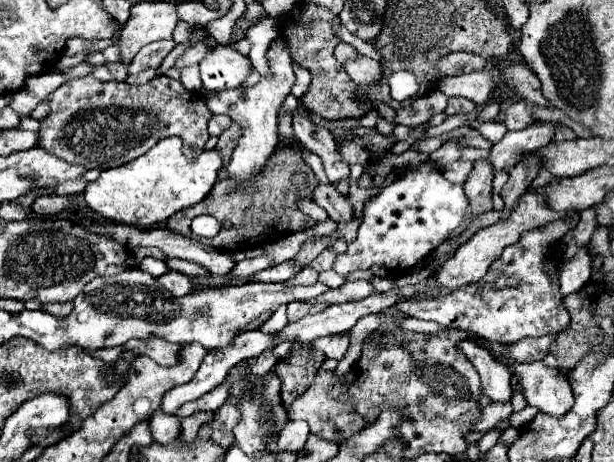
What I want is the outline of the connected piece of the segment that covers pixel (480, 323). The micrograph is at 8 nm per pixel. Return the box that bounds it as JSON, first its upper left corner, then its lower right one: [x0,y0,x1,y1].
[397,211,579,345]

